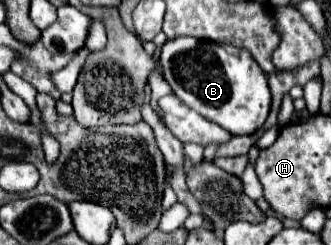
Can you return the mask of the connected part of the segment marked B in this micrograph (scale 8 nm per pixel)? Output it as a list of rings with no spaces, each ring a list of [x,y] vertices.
[[[191,36],[167,40],[161,48],[163,78],[169,82],[175,96],[203,118],[229,130],[249,130],[253,134],[263,126],[271,106],[271,92],[265,72],[247,54],[229,44],[217,44]]]

